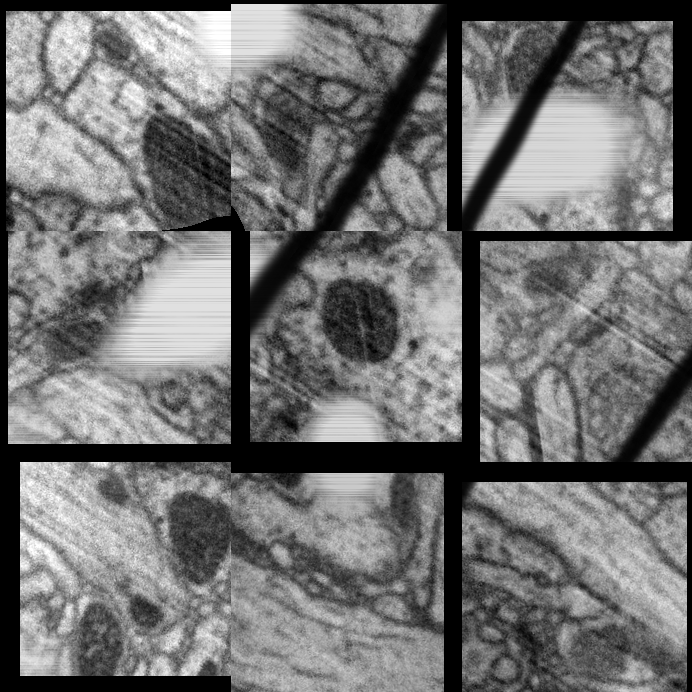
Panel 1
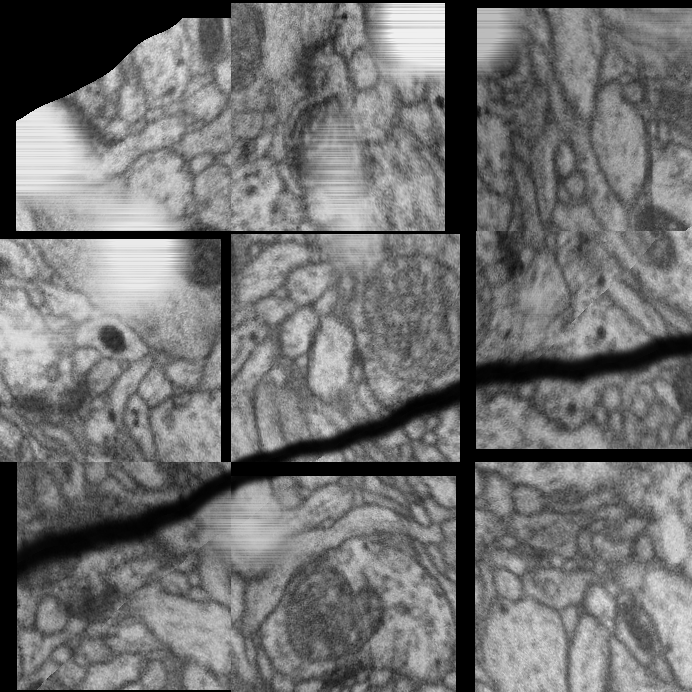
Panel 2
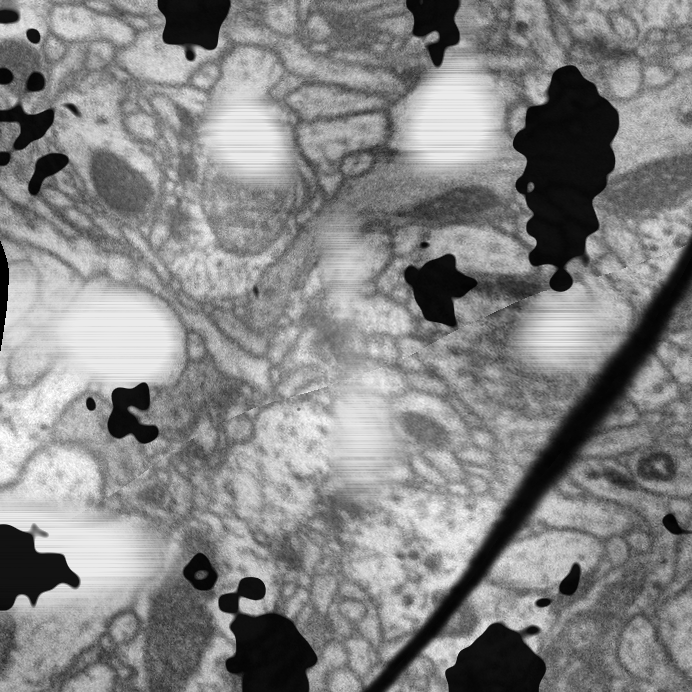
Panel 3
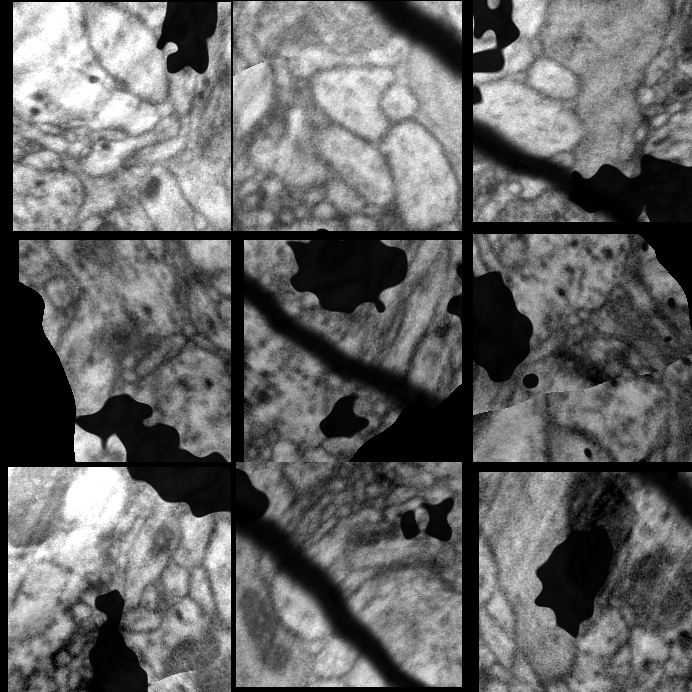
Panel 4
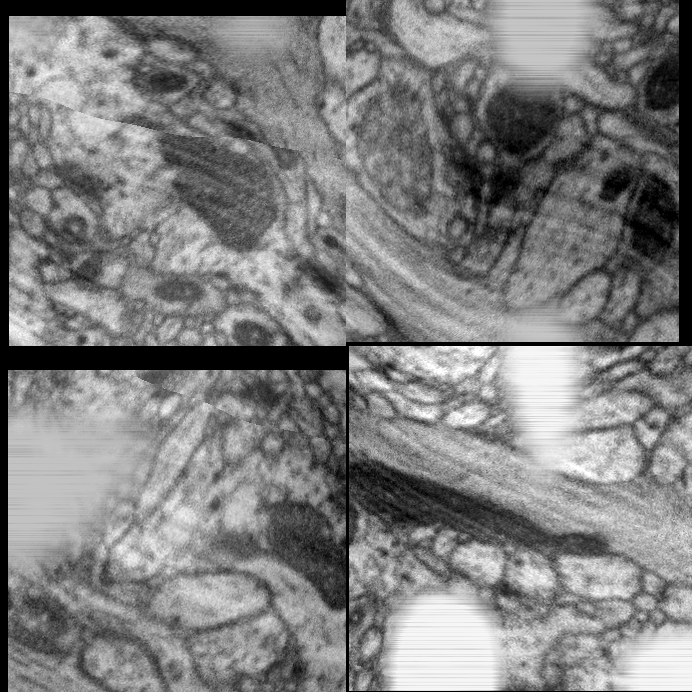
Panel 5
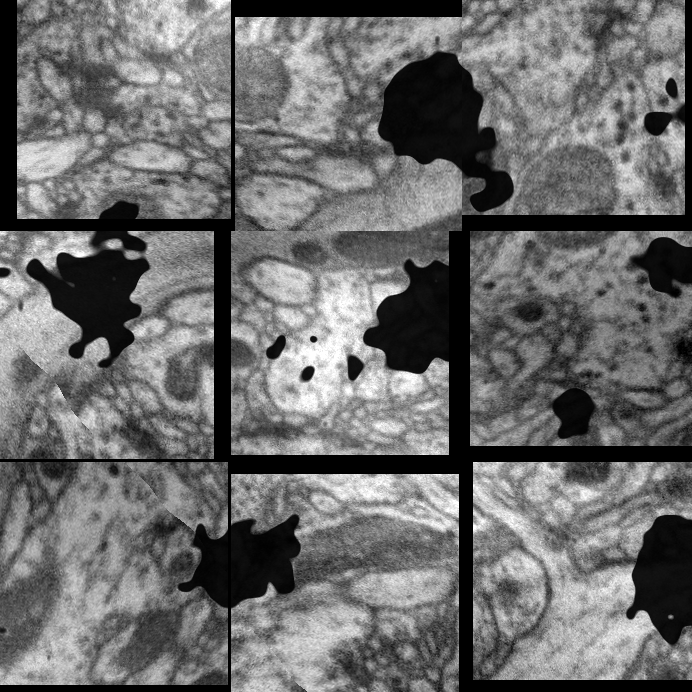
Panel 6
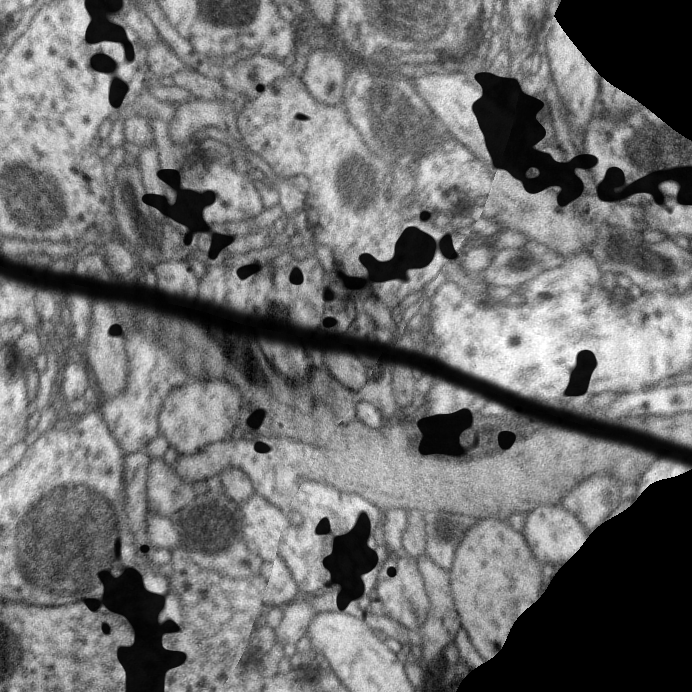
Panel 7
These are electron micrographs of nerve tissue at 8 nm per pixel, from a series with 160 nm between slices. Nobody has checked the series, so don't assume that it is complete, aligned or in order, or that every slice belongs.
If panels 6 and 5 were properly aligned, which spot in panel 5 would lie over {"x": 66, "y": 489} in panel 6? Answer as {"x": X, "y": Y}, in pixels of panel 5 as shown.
{"x": 151, "y": 107}

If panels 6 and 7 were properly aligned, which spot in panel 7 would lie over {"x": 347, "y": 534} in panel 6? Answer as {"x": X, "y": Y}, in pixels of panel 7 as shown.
{"x": 413, "y": 160}

